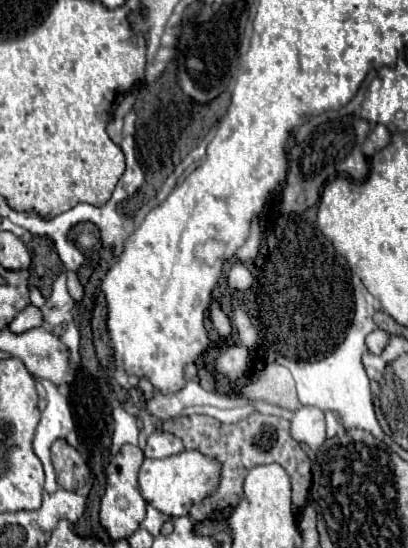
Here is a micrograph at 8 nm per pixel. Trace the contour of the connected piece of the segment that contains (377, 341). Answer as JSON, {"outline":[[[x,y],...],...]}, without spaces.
{"outline":[[[377,330],[377,332],[373,332],[373,334],[367,338],[367,348],[369,348],[373,354],[379,354],[379,352],[383,350],[383,344],[387,342],[387,338],[389,338],[387,334],[383,336],[381,330]]]}

